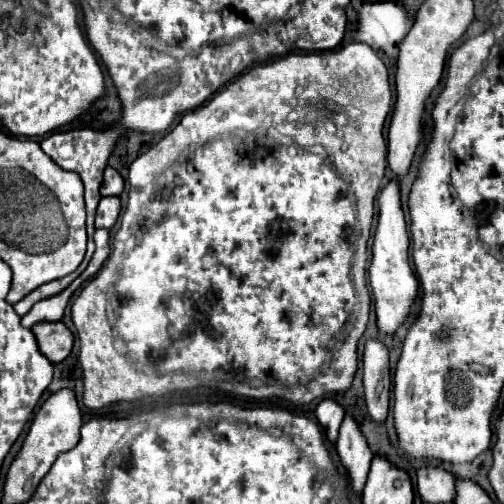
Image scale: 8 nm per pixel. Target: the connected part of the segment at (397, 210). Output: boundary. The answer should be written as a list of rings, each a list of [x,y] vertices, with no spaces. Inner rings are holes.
[[[390,182],[380,192],[378,204],[380,204],[380,216],[378,216],[378,228],[374,234],[368,280],[370,280],[370,288],[372,288],[372,296],[374,296],[378,332],[384,336],[392,336],[406,322],[406,318],[418,298],[418,280],[408,264],[408,232],[406,232],[404,212],[402,212],[402,204],[400,204],[400,192],[394,182]]]

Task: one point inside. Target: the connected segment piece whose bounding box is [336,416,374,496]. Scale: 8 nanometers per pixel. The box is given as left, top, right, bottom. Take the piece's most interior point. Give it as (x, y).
(355, 455)

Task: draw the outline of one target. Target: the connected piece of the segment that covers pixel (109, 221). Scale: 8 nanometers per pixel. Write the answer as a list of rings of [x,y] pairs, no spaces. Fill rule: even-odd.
[[[102,198],[96,208],[96,228],[110,230],[120,214],[120,198]]]

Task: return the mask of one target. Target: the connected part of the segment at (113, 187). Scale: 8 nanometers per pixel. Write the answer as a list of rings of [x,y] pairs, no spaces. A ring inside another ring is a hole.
[[[114,168],[104,170],[104,182],[100,186],[100,196],[118,196],[124,188],[122,176]]]

